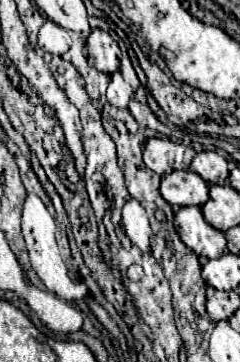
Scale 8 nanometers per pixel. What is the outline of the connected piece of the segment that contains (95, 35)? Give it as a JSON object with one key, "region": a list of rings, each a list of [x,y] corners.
{"region":[[[94,29],[87,38],[86,49],[88,63],[94,69],[110,75],[120,67],[120,47],[106,31]]]}

